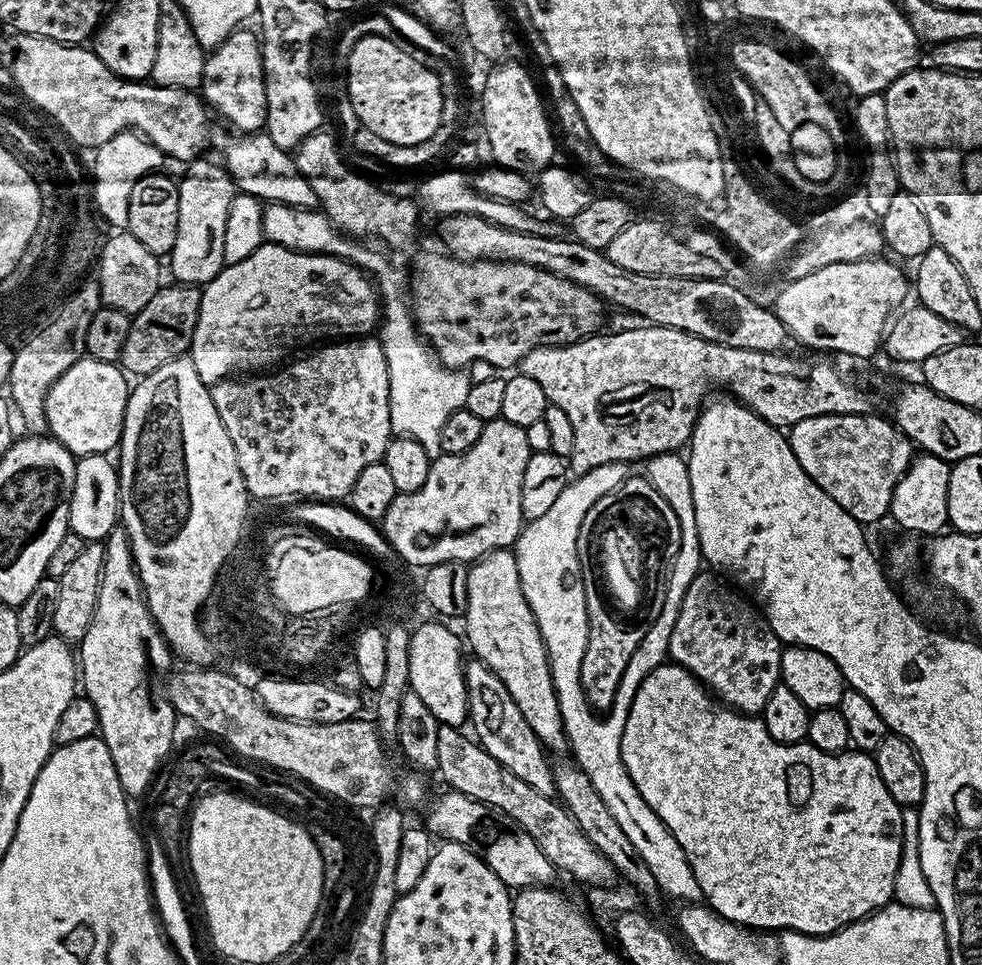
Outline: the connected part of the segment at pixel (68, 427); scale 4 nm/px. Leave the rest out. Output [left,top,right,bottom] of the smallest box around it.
[46,358,130,458]

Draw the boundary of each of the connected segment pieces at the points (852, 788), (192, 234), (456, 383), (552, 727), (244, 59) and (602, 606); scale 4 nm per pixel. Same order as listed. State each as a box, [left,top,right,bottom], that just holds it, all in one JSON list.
[[620,662,903,936],[166,158,238,284],[264,204,470,458],[462,548,568,754],[202,30,266,133],[576,475,680,710]]

